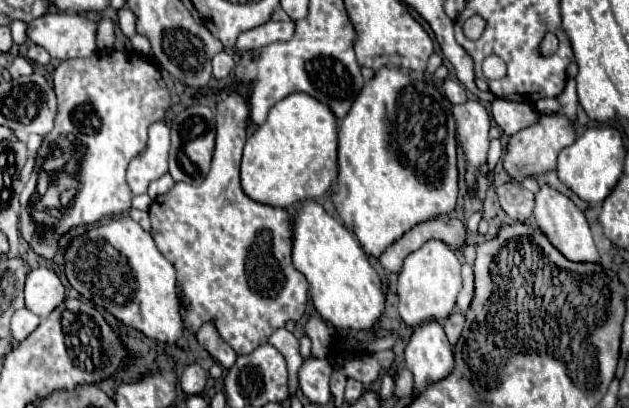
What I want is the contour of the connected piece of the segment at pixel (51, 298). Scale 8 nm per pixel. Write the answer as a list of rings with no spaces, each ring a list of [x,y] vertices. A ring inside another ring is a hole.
[[[38,267],[28,273],[24,287],[26,307],[38,317],[48,317],[64,301],[64,285],[48,267]]]

